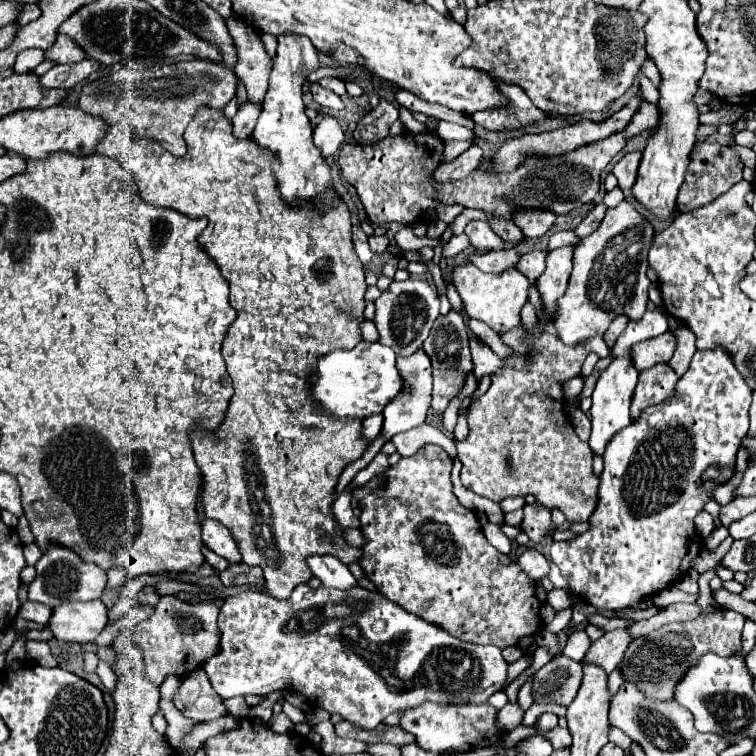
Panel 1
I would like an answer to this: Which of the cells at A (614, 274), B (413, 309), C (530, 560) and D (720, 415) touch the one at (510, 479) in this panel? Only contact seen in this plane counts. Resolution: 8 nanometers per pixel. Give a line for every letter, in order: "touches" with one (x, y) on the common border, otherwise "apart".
A: touches (572, 345)
B: apart
C: apart
D: touches (597, 500)

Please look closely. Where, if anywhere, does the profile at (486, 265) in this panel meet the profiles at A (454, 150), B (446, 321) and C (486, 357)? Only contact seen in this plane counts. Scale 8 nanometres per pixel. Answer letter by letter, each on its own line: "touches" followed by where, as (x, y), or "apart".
A: apart
B: apart
C: apart

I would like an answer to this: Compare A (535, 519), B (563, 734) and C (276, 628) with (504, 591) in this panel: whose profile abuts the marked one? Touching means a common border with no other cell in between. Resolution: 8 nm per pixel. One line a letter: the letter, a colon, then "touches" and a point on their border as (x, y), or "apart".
A: apart
B: apart
C: touches (435, 623)

